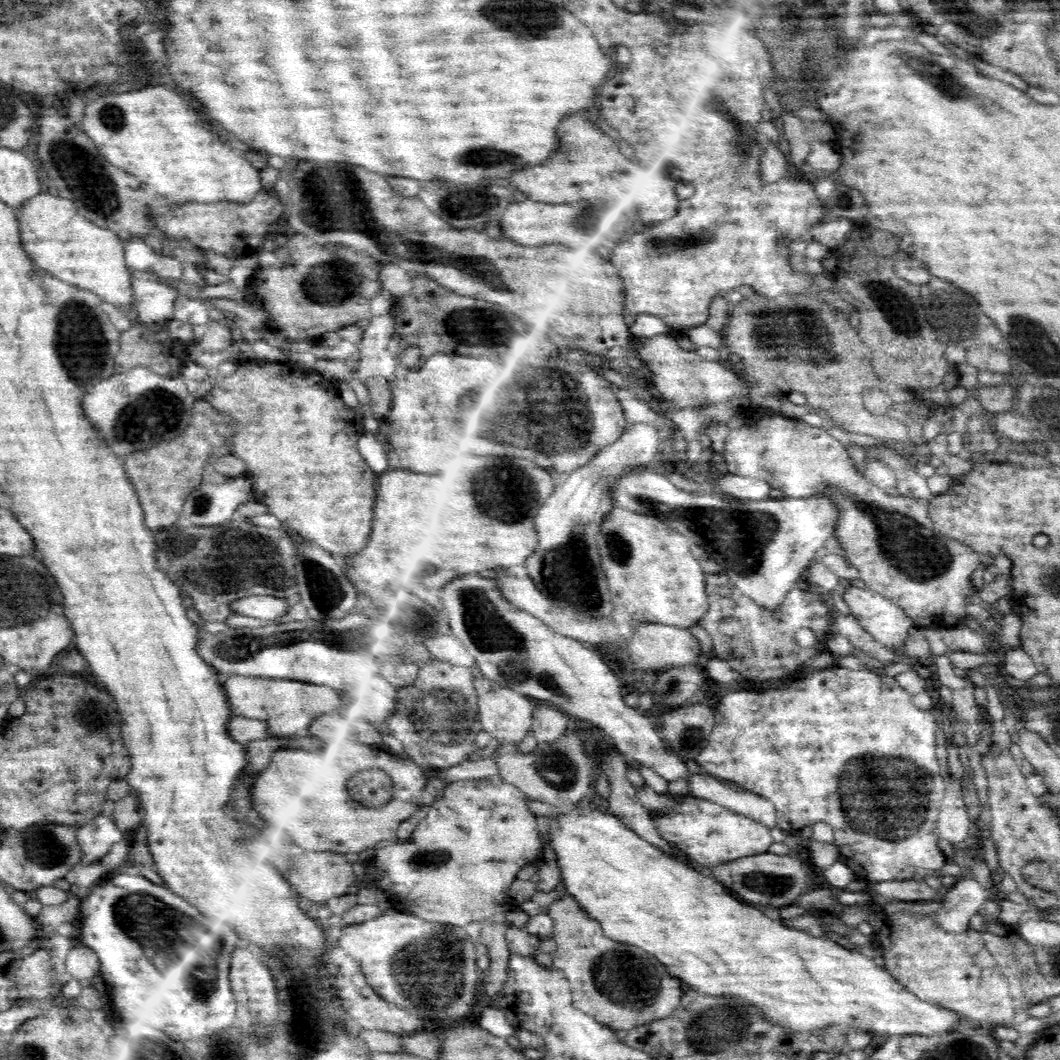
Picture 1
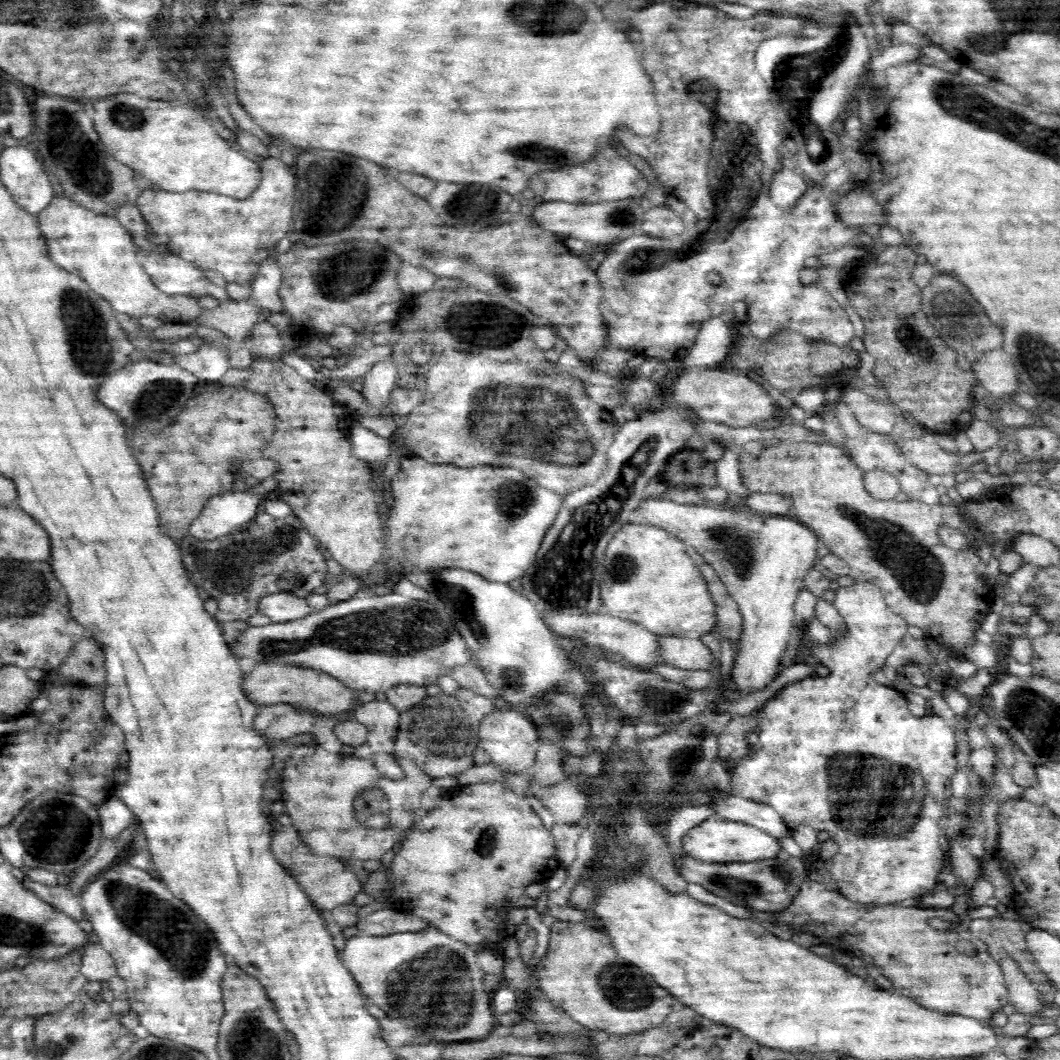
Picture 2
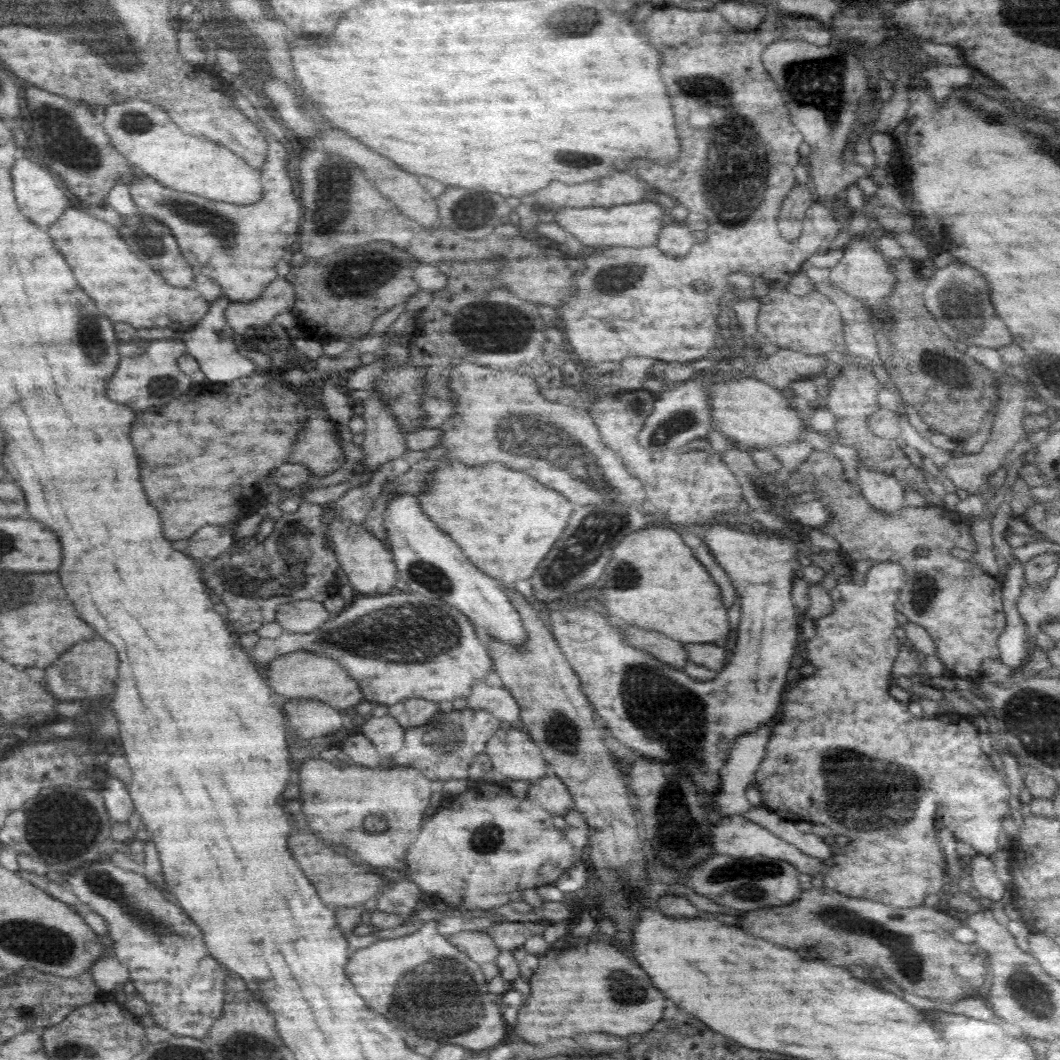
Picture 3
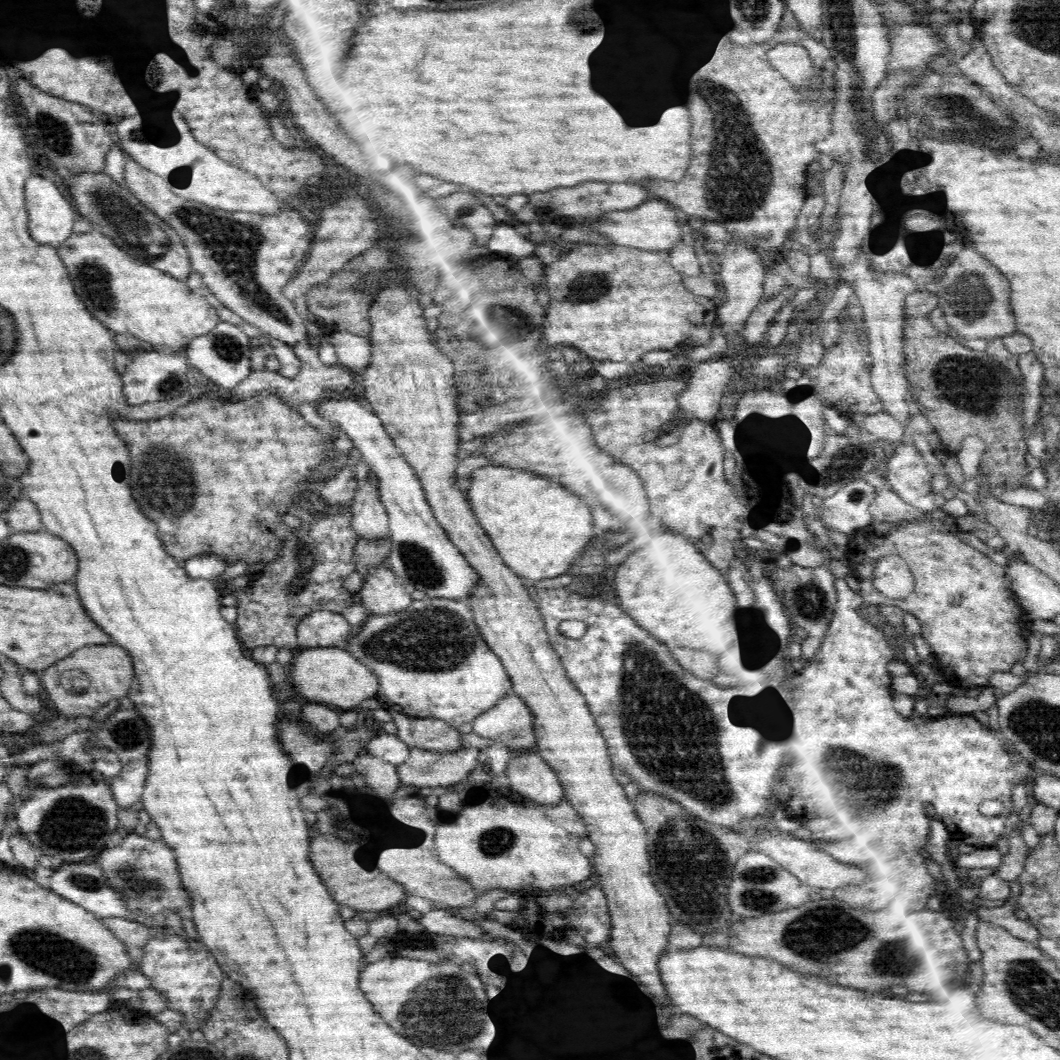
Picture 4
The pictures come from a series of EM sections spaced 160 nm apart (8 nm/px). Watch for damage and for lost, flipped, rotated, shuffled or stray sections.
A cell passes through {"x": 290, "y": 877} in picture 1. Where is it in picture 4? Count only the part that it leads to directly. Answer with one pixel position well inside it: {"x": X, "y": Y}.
{"x": 350, "y": 875}

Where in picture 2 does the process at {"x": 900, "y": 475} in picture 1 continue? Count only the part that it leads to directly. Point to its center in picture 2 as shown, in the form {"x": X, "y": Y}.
{"x": 871, "y": 450}

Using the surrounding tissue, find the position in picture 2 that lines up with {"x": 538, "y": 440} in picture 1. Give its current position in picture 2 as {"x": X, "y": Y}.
{"x": 534, "y": 447}

